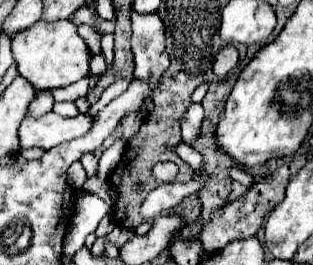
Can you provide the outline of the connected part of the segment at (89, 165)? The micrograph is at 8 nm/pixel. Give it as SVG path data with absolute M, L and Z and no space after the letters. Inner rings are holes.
M92 153L84 154L81 157L80 162L82 163L88 177L96 175L98 159Z

